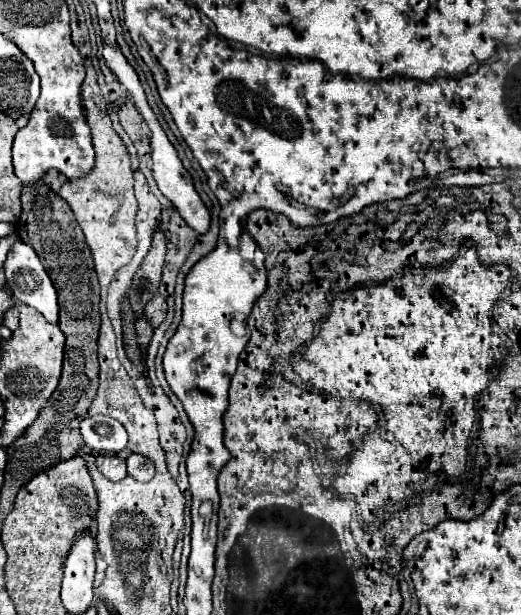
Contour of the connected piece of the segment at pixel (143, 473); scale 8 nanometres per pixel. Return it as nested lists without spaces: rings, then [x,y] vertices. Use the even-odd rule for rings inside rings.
[[[132,453],[130,457],[126,459],[127,473],[140,482],[148,482],[152,479],[152,471],[154,471],[154,465],[150,459],[142,457],[142,455],[136,455]]]

